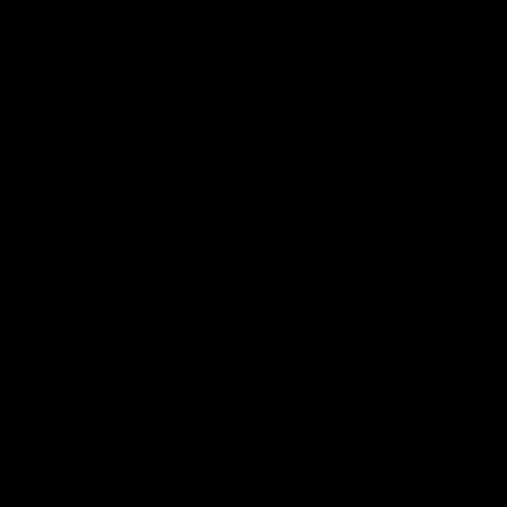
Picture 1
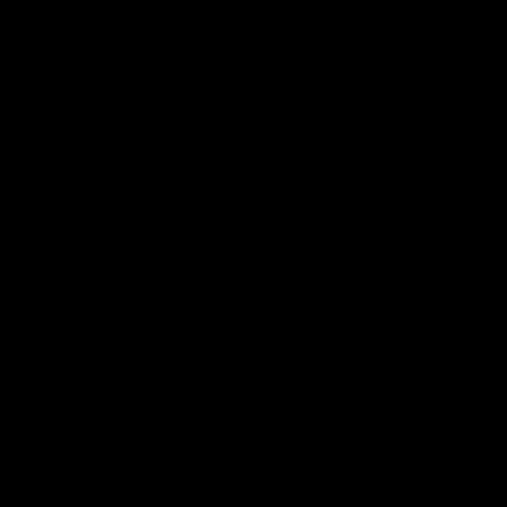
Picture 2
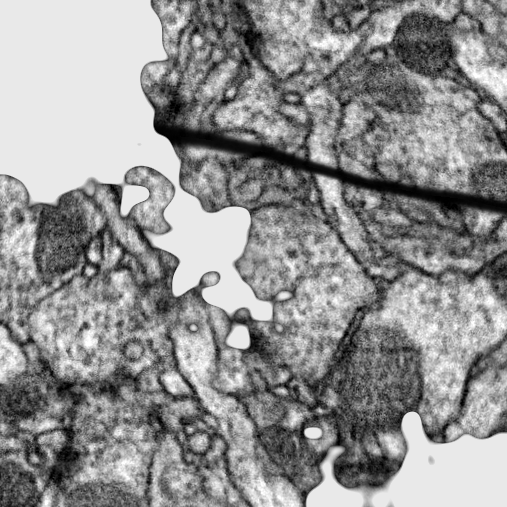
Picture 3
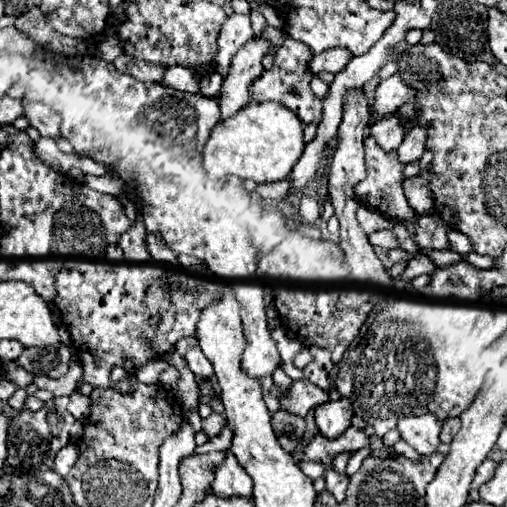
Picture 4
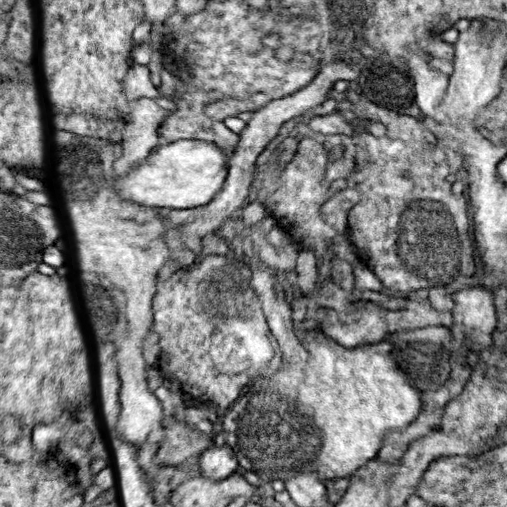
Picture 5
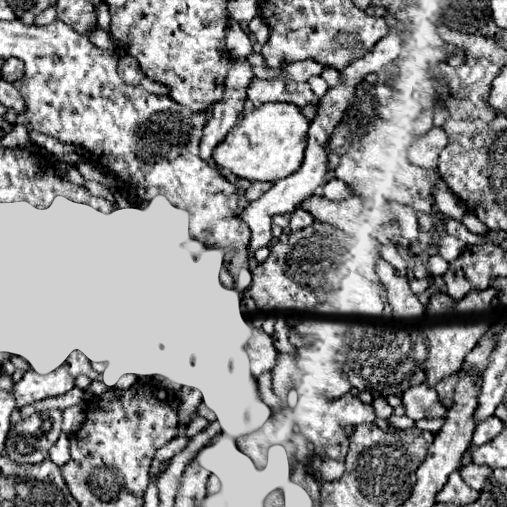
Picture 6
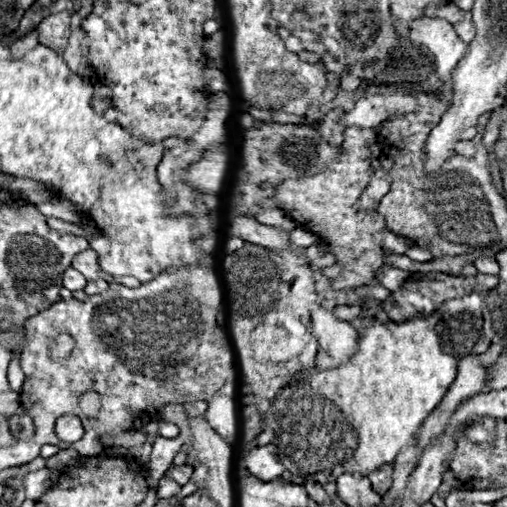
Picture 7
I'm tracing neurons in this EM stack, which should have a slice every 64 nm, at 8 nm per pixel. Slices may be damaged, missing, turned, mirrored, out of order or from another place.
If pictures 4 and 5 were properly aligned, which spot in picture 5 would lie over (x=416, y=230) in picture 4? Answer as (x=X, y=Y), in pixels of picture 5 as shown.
(x=323, y=257)

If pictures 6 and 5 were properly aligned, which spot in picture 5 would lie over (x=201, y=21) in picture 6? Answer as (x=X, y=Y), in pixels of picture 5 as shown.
(x=107, y=62)

